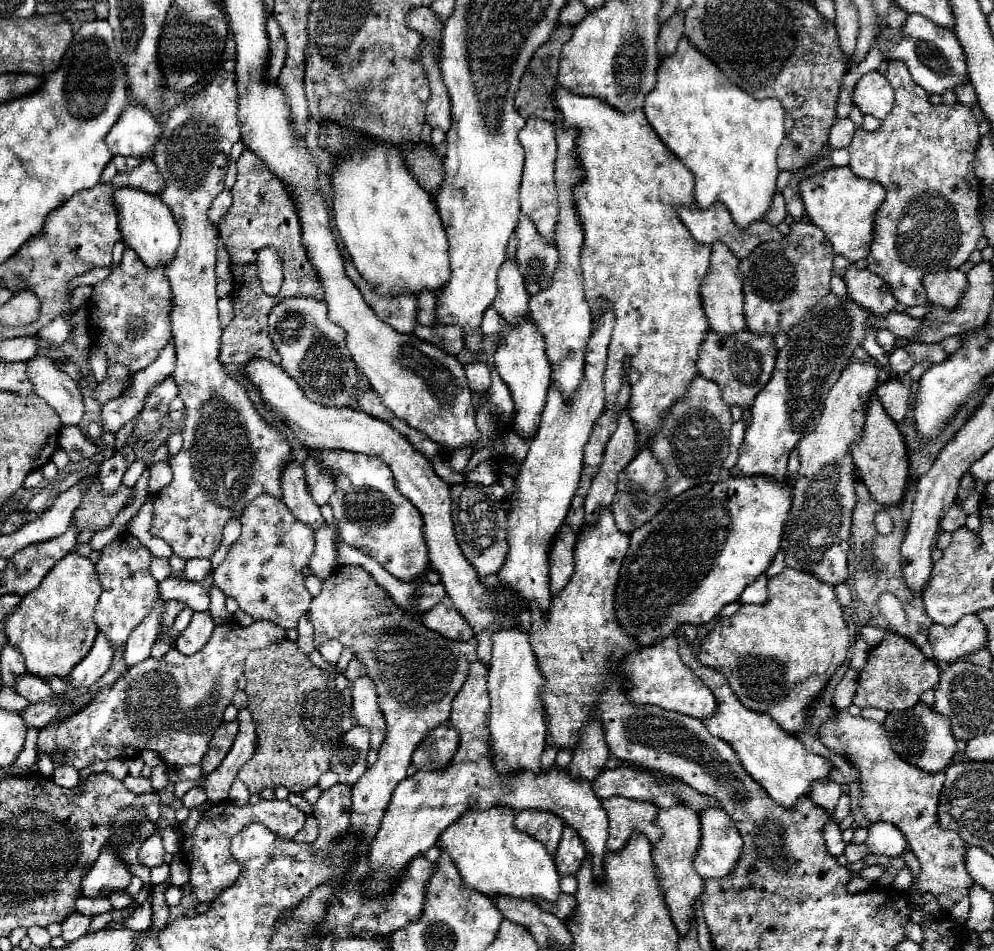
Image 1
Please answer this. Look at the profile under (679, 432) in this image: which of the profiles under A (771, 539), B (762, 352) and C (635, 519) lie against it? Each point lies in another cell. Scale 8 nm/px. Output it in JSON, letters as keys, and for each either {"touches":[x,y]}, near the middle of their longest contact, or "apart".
{"A":{"touches":[690,488]},"B":{"touches":[719,388]},"C":{"touches":[662,471]}}

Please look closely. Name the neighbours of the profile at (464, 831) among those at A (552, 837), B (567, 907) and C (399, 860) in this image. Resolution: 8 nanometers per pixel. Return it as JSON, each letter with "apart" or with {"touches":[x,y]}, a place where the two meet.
{"A":{"touches":[530,836]},"B":{"touches":[549,901]},"C":{"touches":[474,810]}}

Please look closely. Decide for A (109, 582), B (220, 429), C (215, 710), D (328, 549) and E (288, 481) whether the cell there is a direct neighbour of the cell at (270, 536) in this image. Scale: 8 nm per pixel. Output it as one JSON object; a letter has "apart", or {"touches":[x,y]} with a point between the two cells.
{"A":"apart","B":{"touches":[256,499]},"C":{"touches":[271,623]},"D":{"touches":[313,548]},"E":{"touches":[295,516]}}

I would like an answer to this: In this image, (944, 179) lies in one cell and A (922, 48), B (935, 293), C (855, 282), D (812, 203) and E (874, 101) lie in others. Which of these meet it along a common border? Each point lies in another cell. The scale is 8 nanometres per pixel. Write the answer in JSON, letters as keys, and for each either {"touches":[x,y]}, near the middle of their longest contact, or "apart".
{"A":{"touches":[910,74]},"B":{"touches":[933,273]},"C":{"touches":[885,282]},"D":{"touches":[877,209]},"E":{"touches":[894,96]}}

